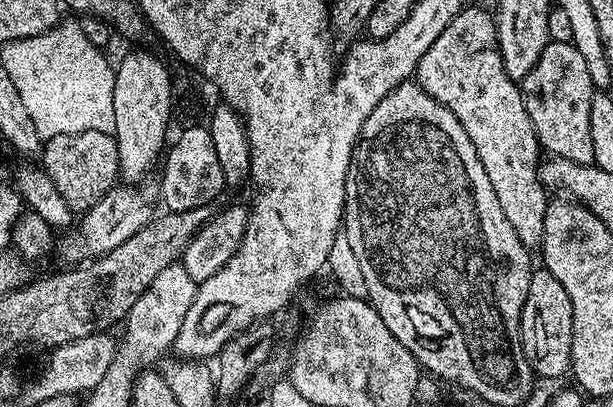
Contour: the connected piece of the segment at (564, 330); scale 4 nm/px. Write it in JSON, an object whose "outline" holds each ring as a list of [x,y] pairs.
{"outline":[[[537,267],[530,278],[530,290],[526,290],[520,319],[520,340],[525,354],[532,361],[533,373],[567,373],[572,363],[573,334],[574,306],[570,306],[570,294],[566,294],[562,282],[558,282],[558,278],[554,278],[547,268]]]}

